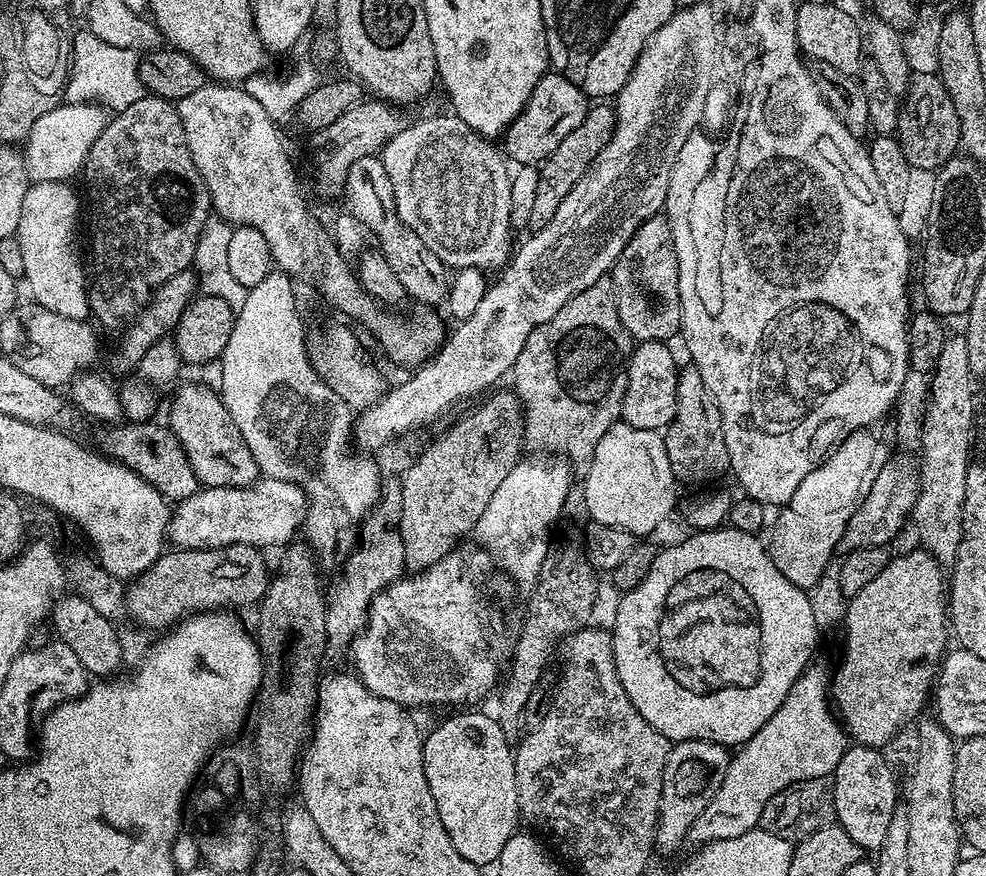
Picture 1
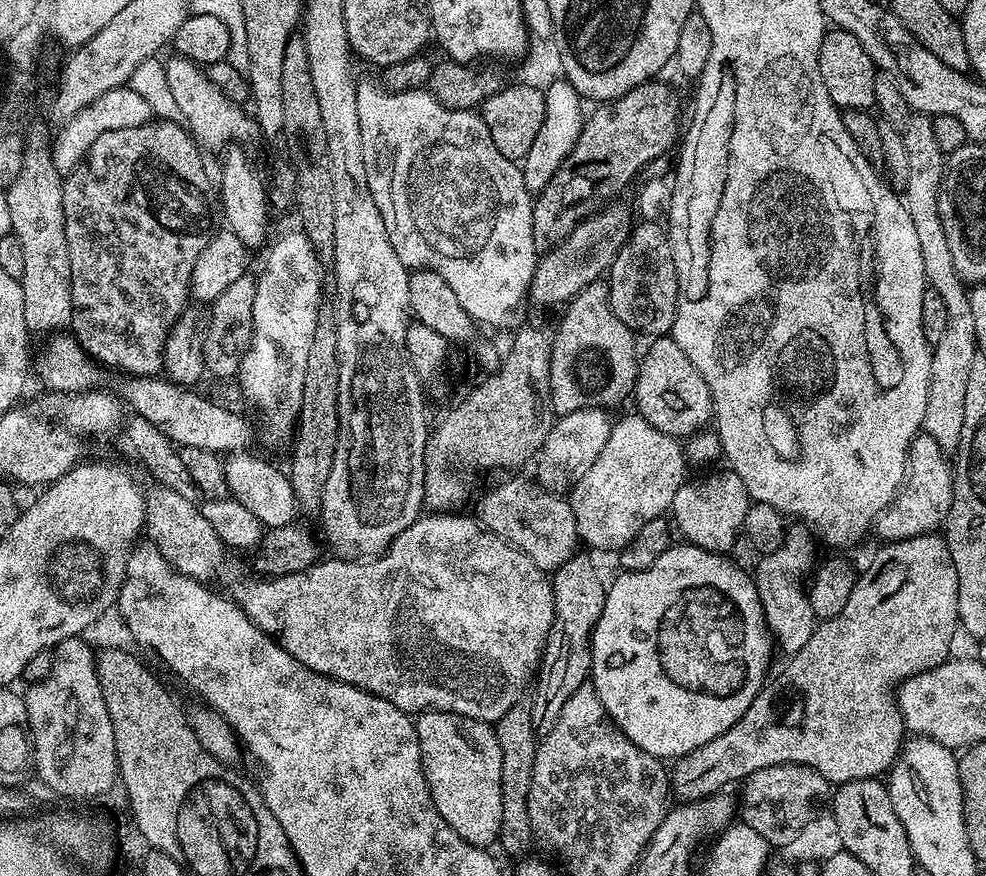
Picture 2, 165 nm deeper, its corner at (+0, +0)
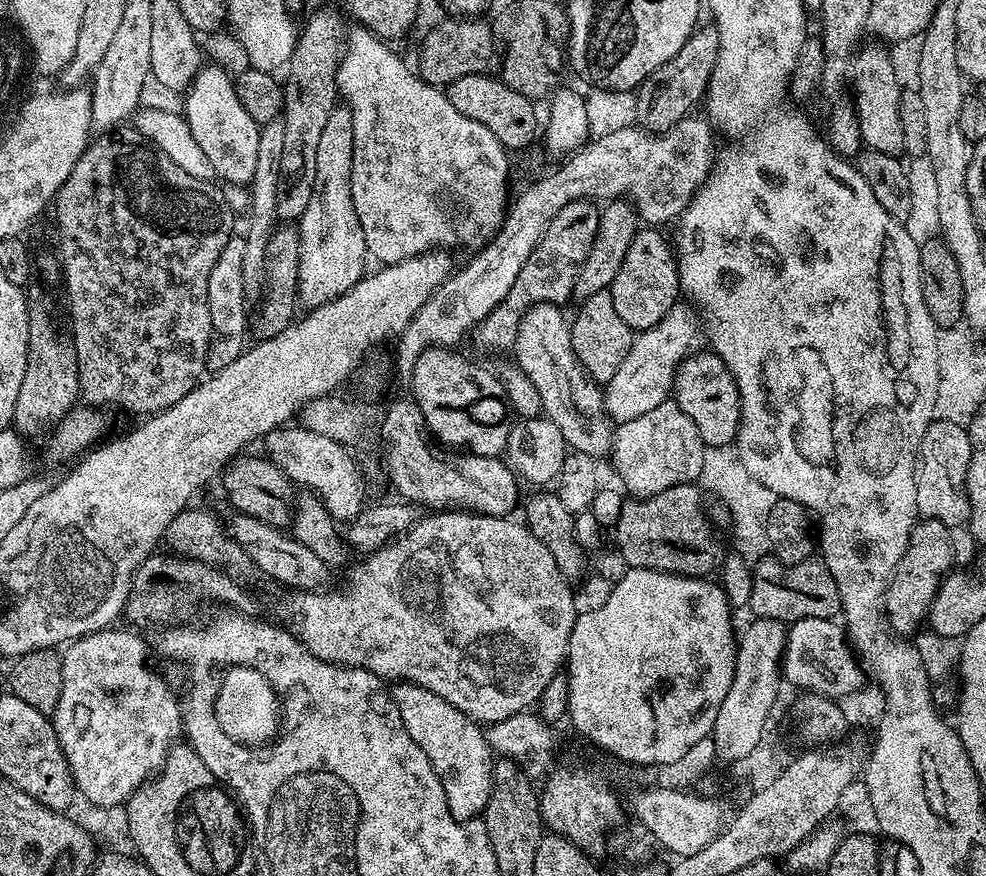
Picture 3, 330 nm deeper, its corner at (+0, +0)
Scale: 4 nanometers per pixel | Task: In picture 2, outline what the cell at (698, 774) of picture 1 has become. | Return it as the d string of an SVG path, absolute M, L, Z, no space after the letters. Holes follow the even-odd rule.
M940 534L893 540L880 547L884 548L877 550L876 557L868 564L868 569L865 572L863 569L857 575L856 585L854 590L850 590L850 599L846 601L846 606L842 606L842 610L838 610L838 614L834 618L817 623L814 634L810 634L810 642L806 642L806 646L802 646L802 650L795 652L787 661L788 665L777 676L775 673L767 686L761 688L760 693L754 698L750 710L746 710L746 714L742 714L742 718L738 718L738 722L734 722L734 726L730 726L730 730L726 730L726 734L718 734L718 738L706 742L706 746L698 746L698 750L679 757L671 765L670 792L677 801L695 802L705 797L715 796L717 792L727 789L729 787L727 784L732 784L735 780L743 782L755 771L762 770L764 767L778 766L779 764L801 764L802 766L812 767L818 774L822 774L822 778L828 780L829 785L832 786L839 786L855 780L880 778L891 769L906 739L904 719L900 713L900 708L896 704L896 689L906 678L922 674L949 659L951 652L948 651L952 648L952 639L955 638L956 632L958 633L960 623L960 615L958 614L958 570L954 570L954 558L950 558L948 544L943 535Z

